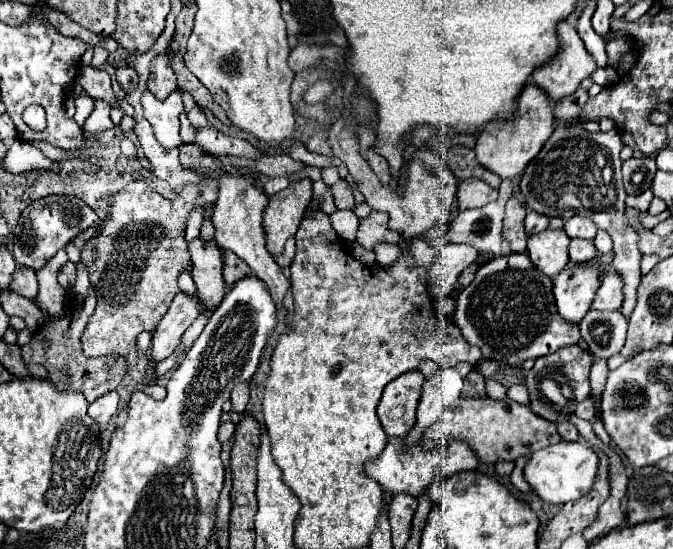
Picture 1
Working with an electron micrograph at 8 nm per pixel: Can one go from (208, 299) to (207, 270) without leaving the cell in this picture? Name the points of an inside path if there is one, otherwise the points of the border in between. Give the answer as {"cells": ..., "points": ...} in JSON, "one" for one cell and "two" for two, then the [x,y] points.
{"cells":"one","points":[[213,285]]}

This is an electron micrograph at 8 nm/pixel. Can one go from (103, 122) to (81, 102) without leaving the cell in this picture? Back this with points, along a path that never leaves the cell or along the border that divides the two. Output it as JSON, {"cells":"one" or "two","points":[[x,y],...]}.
{"cells":"two","points":[[85,127],[86,120],[89,118],[89,115],[91,115],[91,113],[93,112],[95,100]]}

